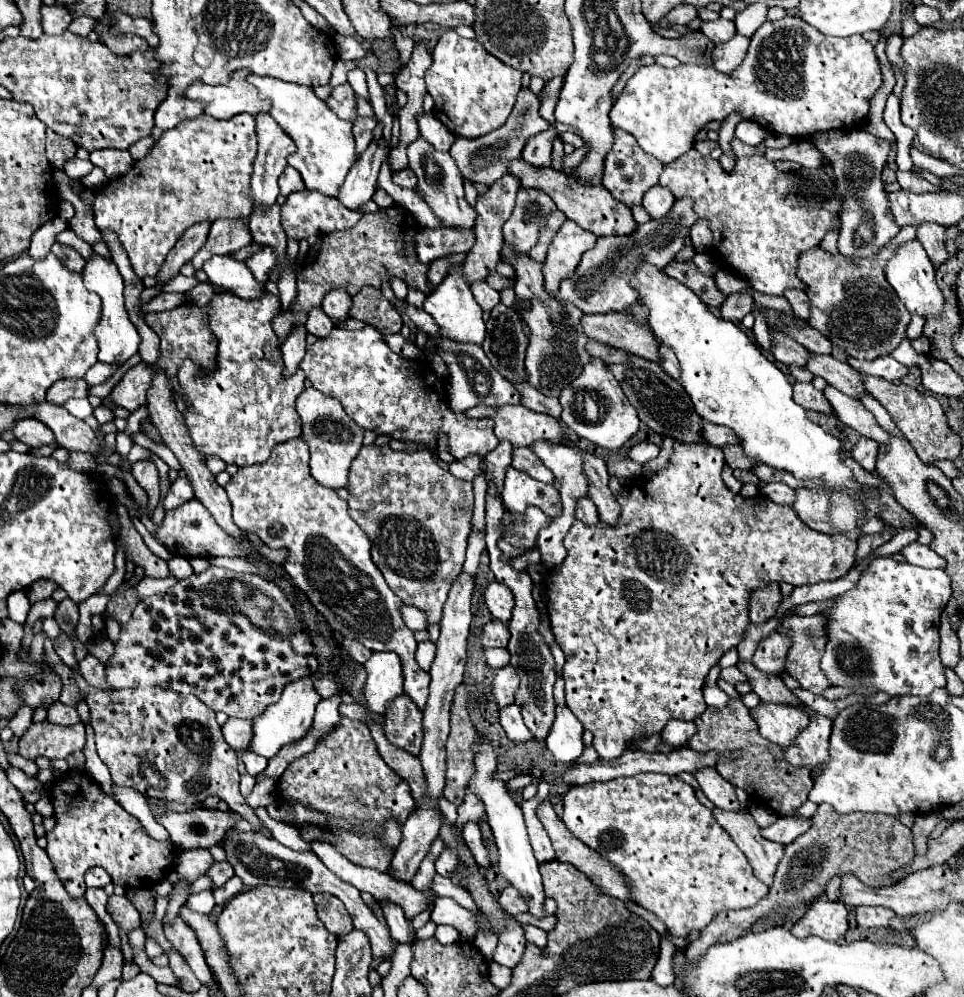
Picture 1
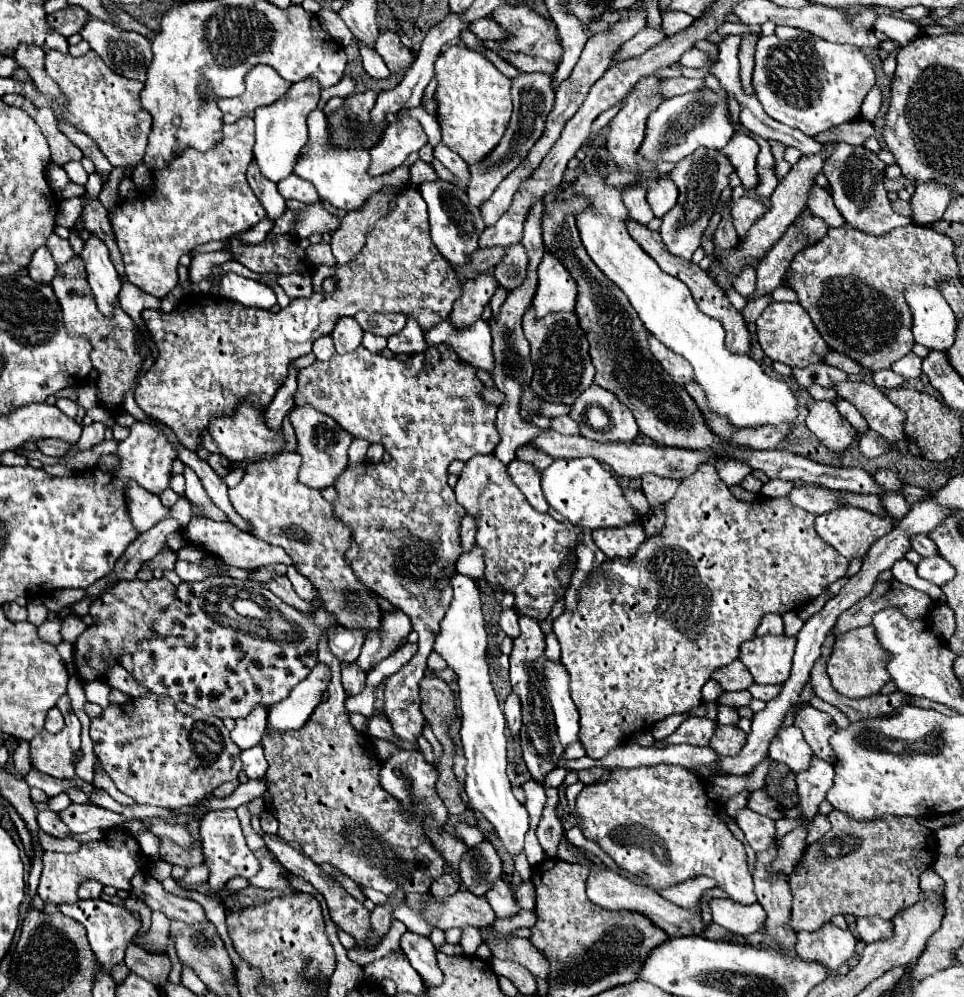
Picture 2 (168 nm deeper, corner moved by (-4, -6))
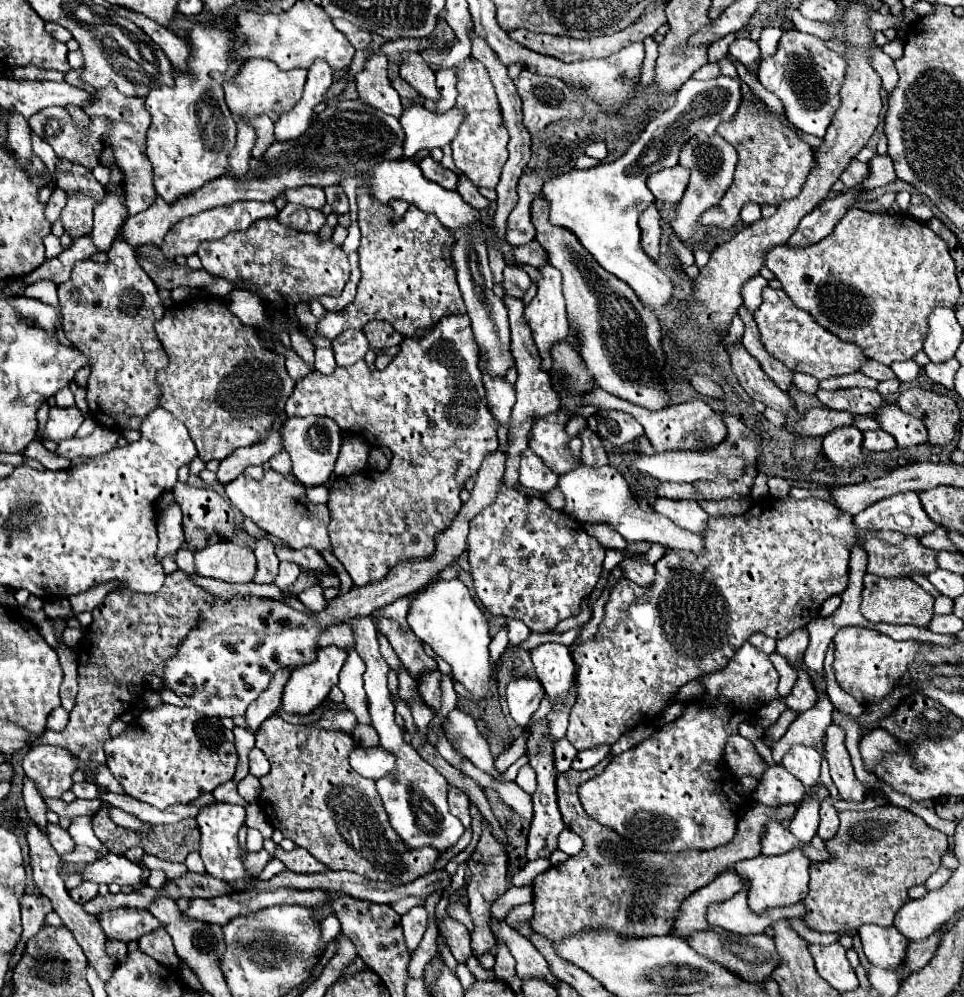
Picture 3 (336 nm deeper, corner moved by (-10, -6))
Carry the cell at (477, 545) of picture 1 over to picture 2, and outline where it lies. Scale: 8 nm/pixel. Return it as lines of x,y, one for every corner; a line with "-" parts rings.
455,573
451,579
453,601
445,611
439,633
435,633
433,651
439,653
447,667
457,673
459,685
459,701
461,701
461,741
467,759
467,781
465,791
471,799
469,807
473,811
481,811
495,831
499,833
503,845
511,855
523,851
523,837
529,829
527,809
513,797
511,783
507,779
507,749
505,749
505,717
499,707
497,695
489,681
489,665
487,665
487,633
481,613
479,589
475,581
467,575

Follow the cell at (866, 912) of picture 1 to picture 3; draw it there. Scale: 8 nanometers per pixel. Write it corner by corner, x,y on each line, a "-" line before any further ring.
873,923
861,925
859,937
871,965
885,969
897,969
909,945
909,939
903,937
893,925
891,927
879,927

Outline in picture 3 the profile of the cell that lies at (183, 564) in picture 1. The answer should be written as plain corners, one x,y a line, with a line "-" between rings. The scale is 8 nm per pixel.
231,541
195,551
195,569
201,577
221,579
225,583
249,583
257,571
253,551
247,545

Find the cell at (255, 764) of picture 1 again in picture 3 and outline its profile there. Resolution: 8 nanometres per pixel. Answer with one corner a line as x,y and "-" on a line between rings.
253,747
249,751
249,773
253,777
263,777
263,775
269,773
269,761
267,761
265,753
257,747

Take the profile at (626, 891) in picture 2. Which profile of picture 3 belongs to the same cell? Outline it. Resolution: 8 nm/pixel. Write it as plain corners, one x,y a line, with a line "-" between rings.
707,927
703,931
697,931
693,935
687,937
687,943
701,955
705,955
707,959
727,967
729,971
735,971
739,975
743,975
749,981
765,981
771,971
777,965
777,951
775,951
775,943
773,939
769,939
767,935
737,935
731,931
725,931
723,927

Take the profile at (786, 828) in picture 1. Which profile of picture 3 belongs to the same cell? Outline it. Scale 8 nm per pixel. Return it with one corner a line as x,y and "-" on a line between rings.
831,797
821,803
819,815
821,815
821,825
819,825
819,833
817,835
823,841
829,841
837,833
837,829
839,829
839,817
837,817
837,811
833,807
833,799

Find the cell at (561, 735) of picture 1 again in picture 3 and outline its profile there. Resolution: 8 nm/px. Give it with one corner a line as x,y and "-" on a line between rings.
543,643
531,651
531,661
545,695
553,703
553,711
561,713
575,679
575,663
571,659
569,647
559,643

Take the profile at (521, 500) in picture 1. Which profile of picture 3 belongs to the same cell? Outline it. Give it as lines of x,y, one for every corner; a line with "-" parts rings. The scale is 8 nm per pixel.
525,453
521,457
521,467
519,467
519,483
521,487
535,491
535,493
549,493
557,485
557,475
545,467
545,463
535,455
535,453

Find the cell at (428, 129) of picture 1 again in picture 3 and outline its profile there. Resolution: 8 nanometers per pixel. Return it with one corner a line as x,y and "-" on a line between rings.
465,175
459,177
457,193
459,193
459,195
465,199
465,203
469,203
471,207
477,207
477,209
487,209
487,207
489,207
489,201
479,193
479,189
475,187
475,183
467,183

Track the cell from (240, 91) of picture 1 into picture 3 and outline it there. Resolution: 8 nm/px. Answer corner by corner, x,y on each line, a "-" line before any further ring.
249,59
241,67
241,71
237,73
237,83
239,85
237,87
235,85
225,85
227,107
237,117
253,119
257,115
269,115
269,119
275,121
281,113
289,111
301,99
305,77
307,77
305,69
281,71
273,61
267,61
267,59

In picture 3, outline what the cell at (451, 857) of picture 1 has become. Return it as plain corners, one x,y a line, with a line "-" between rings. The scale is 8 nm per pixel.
445,913
445,919
439,923
439,933
445,937
453,957
461,963
467,961
471,955
471,937
465,925
461,925
457,919
453,919
449,913

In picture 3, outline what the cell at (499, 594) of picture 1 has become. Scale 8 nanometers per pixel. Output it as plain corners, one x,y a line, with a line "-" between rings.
507,619
507,627
509,627
509,643
511,645
519,645
529,637
529,627
525,623
521,623
519,619

